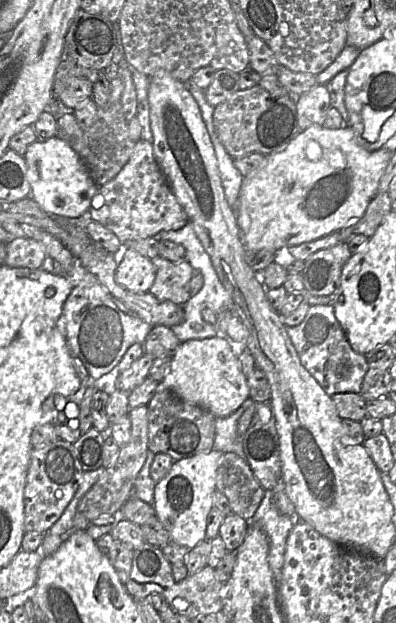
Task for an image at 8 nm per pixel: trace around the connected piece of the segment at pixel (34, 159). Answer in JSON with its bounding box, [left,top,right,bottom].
[24,137,99,218]

